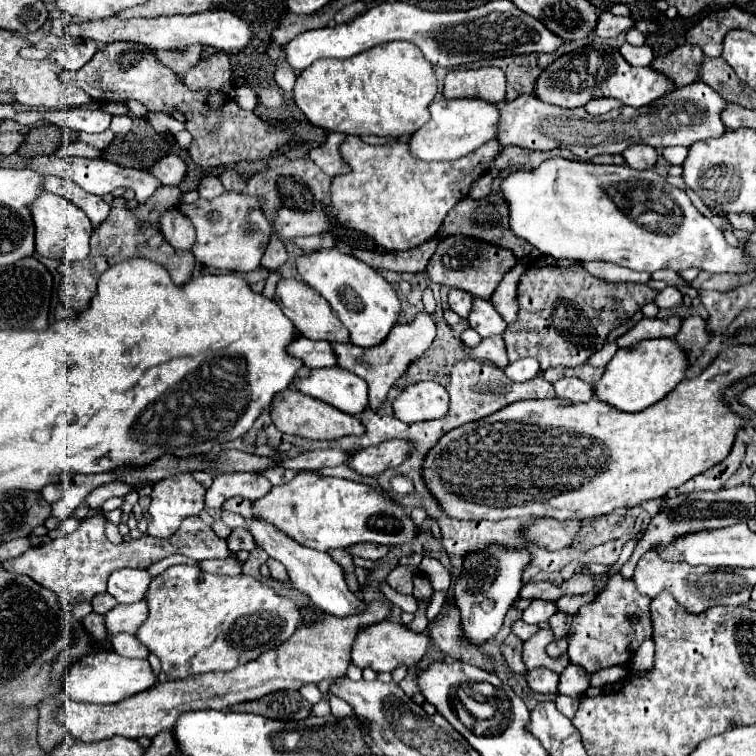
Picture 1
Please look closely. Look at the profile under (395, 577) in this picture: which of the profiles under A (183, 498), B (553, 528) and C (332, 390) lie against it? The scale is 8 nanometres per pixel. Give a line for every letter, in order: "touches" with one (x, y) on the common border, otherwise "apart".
A: apart
B: apart
C: apart

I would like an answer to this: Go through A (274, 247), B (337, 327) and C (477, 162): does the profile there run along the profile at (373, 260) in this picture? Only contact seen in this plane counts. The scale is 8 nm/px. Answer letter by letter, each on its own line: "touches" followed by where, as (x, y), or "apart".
A: apart
B: apart
C: touches (408, 249)

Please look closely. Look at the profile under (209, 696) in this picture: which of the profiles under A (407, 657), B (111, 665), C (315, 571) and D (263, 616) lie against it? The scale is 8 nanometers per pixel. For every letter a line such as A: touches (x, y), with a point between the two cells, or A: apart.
A: touches (358, 633)
B: touches (115, 702)
C: touches (338, 615)
D: touches (239, 664)

